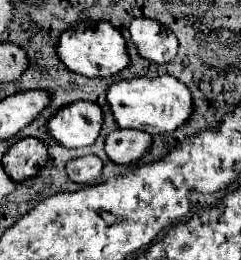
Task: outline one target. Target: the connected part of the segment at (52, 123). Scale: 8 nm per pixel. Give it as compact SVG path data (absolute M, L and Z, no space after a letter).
M71 102L47 120L47 134L63 148L91 146L103 126L101 108L93 102Z

